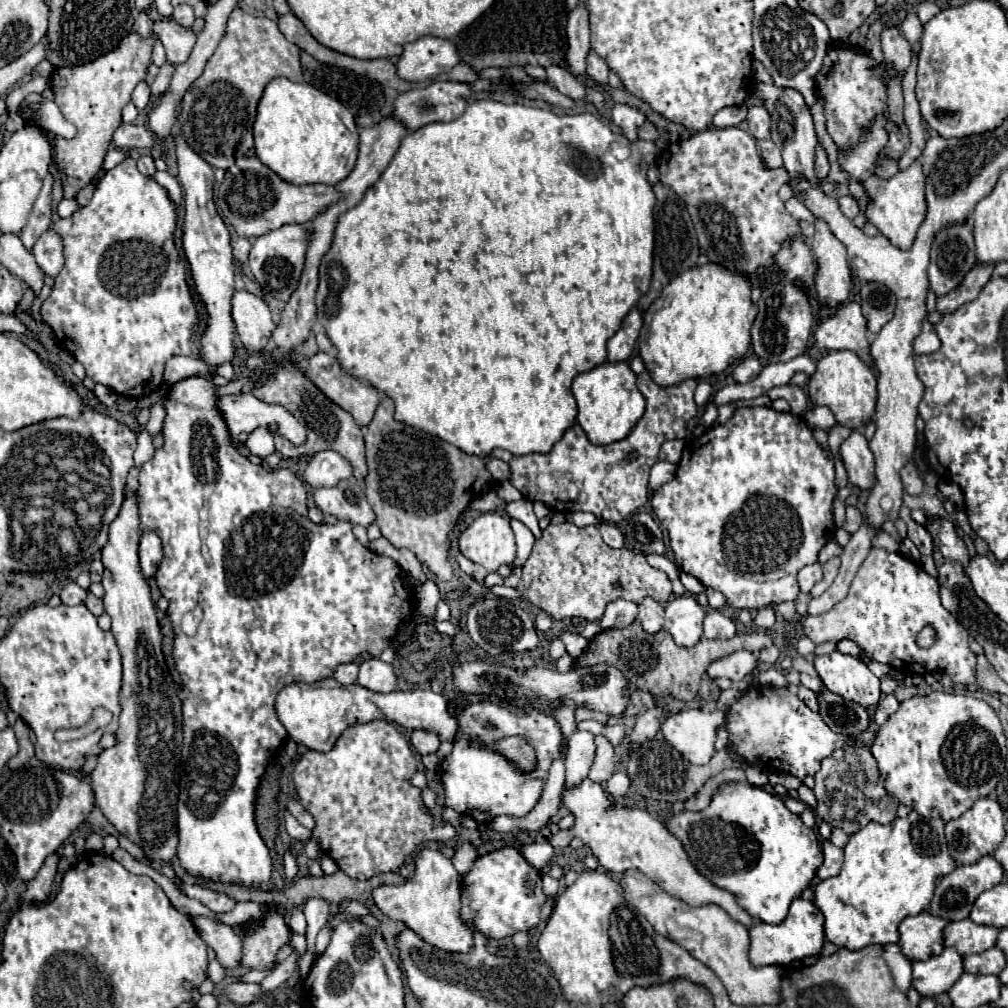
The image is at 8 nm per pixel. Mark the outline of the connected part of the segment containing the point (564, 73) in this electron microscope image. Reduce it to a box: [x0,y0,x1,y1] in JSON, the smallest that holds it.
[547,64,585,100]

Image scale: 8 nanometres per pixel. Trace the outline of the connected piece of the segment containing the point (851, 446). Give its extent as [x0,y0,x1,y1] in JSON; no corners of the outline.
[839,430,875,490]

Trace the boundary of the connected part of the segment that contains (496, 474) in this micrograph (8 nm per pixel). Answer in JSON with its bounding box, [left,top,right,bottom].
[487,458,511,480]

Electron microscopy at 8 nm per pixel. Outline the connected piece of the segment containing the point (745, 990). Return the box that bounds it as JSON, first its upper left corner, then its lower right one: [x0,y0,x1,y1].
[617,870,781,1006]

